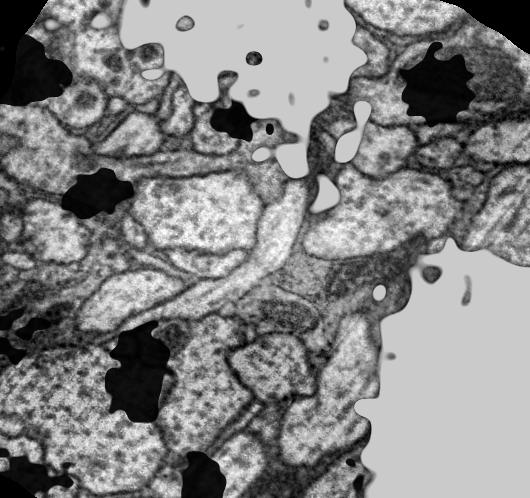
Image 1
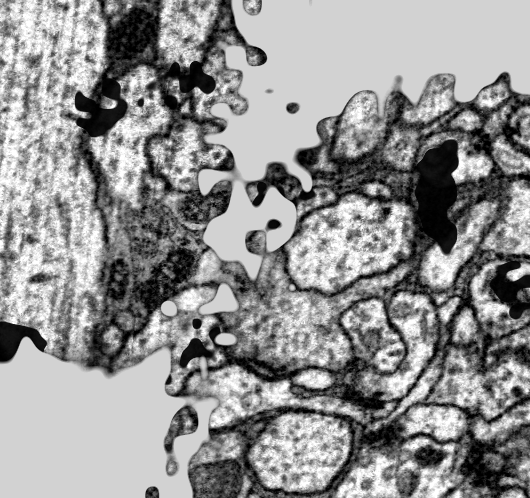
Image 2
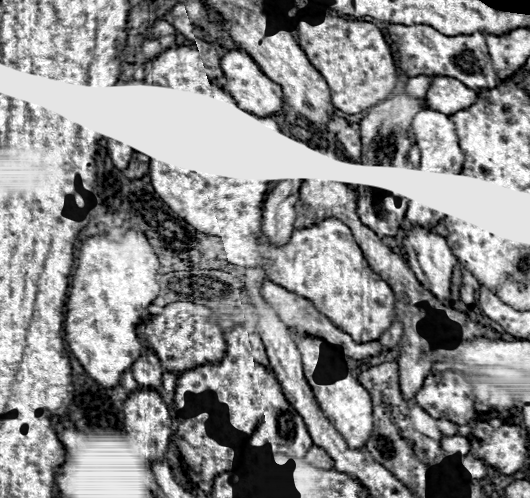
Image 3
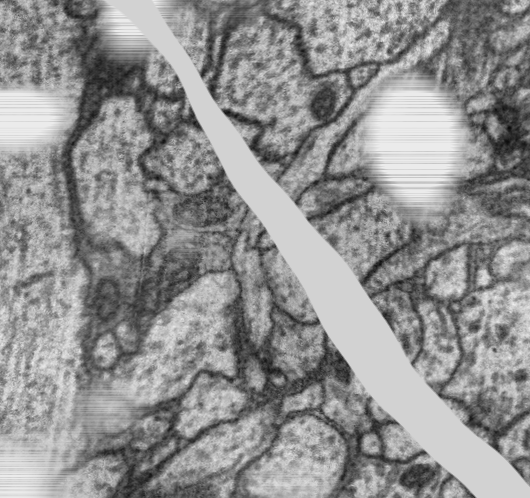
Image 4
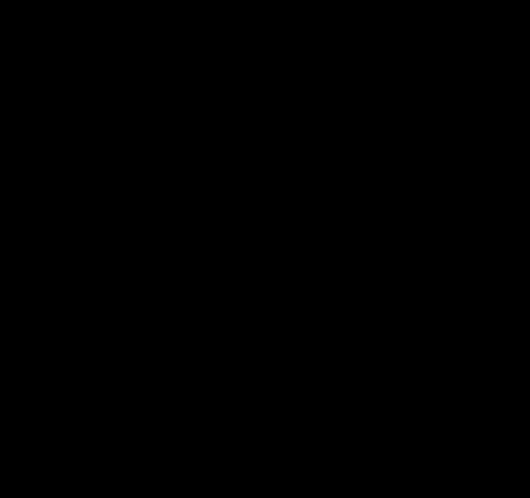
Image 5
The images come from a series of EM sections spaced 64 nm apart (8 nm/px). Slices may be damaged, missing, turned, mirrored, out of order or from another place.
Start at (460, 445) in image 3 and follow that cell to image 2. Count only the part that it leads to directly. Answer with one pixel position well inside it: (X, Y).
(469, 120)

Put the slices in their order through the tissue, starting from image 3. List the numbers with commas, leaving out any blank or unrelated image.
3, 4, 1, 2

